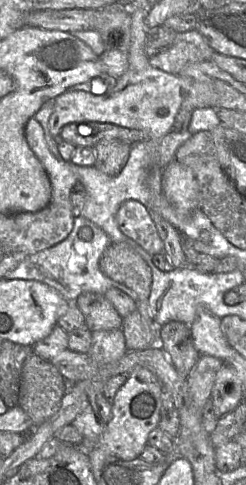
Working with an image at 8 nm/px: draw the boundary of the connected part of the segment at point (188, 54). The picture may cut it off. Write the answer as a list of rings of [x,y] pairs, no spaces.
[[[197,31],[178,33],[172,46],[152,58],[147,57],[148,64],[171,74],[178,74],[185,66],[210,61],[215,51]]]

